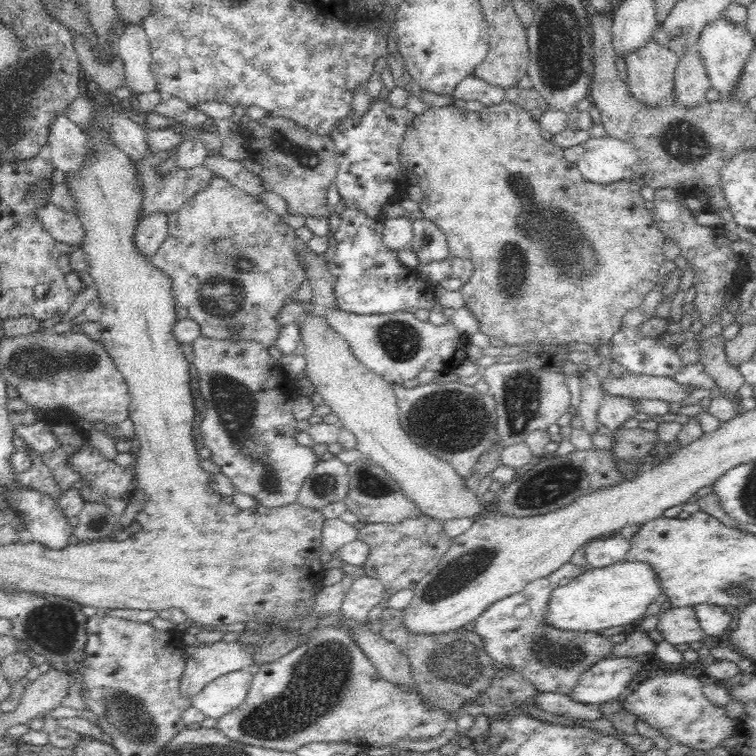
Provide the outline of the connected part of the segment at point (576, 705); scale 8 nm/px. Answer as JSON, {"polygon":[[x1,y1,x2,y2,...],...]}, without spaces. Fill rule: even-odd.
{"polygon":[[536,692,536,703,544,712,561,714,572,720,600,720,603,712,597,705,580,703,557,692]]}

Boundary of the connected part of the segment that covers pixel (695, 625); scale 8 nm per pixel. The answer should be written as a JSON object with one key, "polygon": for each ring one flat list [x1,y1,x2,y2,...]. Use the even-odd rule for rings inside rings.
{"polygon":[[692,607,663,609,656,629,663,634,664,641,673,645,702,641,705,636]]}

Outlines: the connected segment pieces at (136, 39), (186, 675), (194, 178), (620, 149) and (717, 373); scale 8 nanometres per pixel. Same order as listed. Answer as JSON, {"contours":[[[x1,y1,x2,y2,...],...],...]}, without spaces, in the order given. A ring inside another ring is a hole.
{"contours":[[[121,24,119,40,114,45,114,48,115,54,123,60,125,86,131,92,134,92,134,95,146,94,157,90,156,79,154,78,154,73,152,73,152,67,150,67,152,59,148,38,141,25]],[[218,640,218,642,212,642,208,645,196,645,192,641,188,641,185,644,185,651,188,654,188,658,185,661,185,667,180,677,178,690,182,696,193,699,196,694,202,692,202,689,210,684,213,680,216,680,219,676,224,676,228,672,234,672,240,669,247,669,252,665,252,659,254,654,253,644,249,642,233,641,226,643,225,641]],[[203,164,188,170,176,166,165,176,158,175,152,166,141,166,136,172,142,191,142,206,138,215,144,218,156,211,167,215,176,212,189,198,204,190,213,175]],[[589,138,584,144,582,158,576,166,588,183,612,184,624,181,637,161,637,151,622,140]],[[722,335,712,336,701,340,699,344,699,363,704,367,704,372,720,387,722,396,726,399,730,395,737,395,738,390,744,383,743,376,737,367,734,367,725,354,725,341]]]}

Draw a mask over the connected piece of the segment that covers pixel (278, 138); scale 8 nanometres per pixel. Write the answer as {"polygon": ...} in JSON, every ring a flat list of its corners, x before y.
{"polygon":[[272,115,258,121,246,120,240,133,248,146,248,156,261,166,259,177,263,187,284,198,288,214,304,218,326,218,330,214,326,196,338,170,331,137,318,136,293,120]]}

